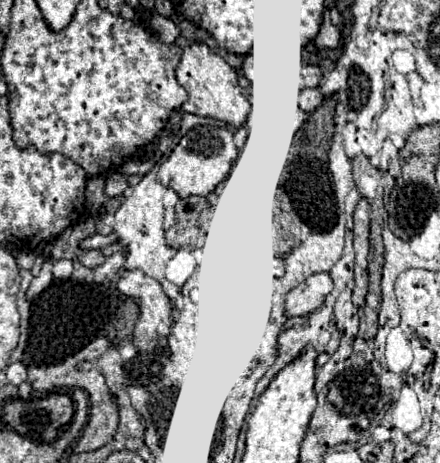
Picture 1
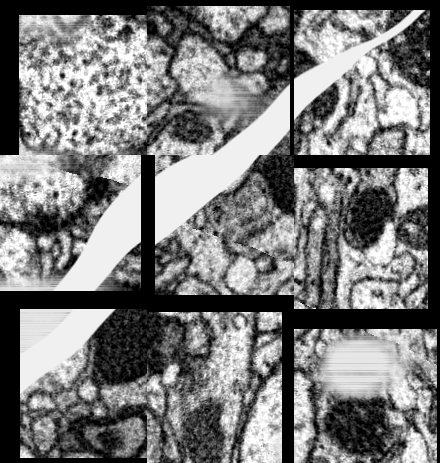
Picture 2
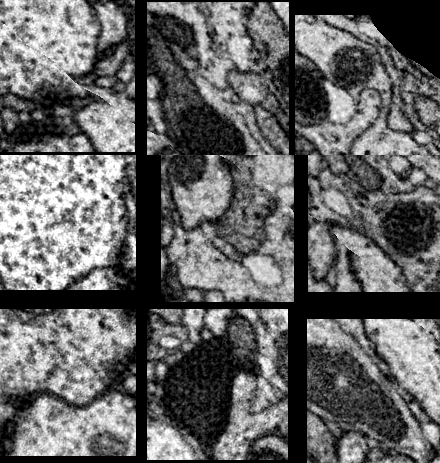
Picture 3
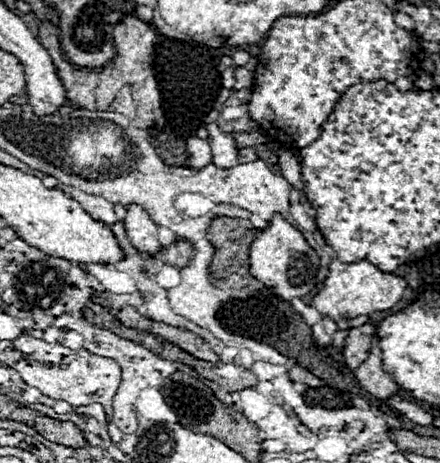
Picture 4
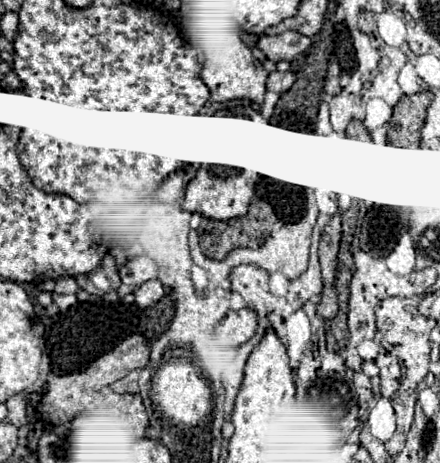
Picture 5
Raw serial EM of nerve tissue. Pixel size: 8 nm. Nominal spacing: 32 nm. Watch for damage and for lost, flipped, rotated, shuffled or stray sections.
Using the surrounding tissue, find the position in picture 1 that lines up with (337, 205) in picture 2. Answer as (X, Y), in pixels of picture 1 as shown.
(379, 196)

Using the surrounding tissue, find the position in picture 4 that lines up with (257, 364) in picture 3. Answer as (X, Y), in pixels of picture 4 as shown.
(142, 128)

